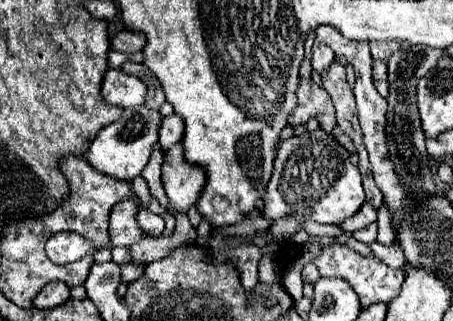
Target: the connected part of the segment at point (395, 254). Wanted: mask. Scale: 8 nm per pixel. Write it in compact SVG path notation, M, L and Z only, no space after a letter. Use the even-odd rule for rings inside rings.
M378 241L370 243L370 249L374 253L376 259L380 259L382 263L390 265L390 267L402 267L404 265L404 253L398 245L392 245L392 247L386 247L386 245L380 245Z

